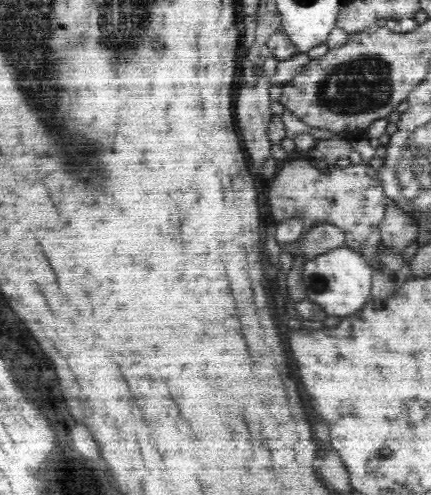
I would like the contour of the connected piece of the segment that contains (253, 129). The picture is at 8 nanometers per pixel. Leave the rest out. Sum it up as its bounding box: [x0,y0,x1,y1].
[235,75,274,168]

